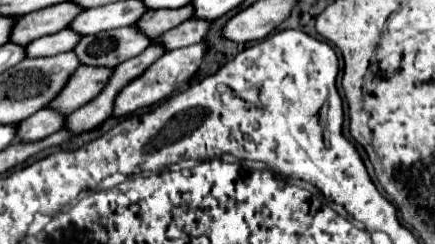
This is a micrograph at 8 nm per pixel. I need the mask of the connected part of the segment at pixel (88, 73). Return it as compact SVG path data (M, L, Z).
M79 65L77 71L69 77L65 87L61 89L61 93L47 107L63 115L69 115L77 107L89 103L89 99L93 99L93 95L97 95L97 91L105 87L105 79L109 79L111 71L113 69L107 69L107 67Z

